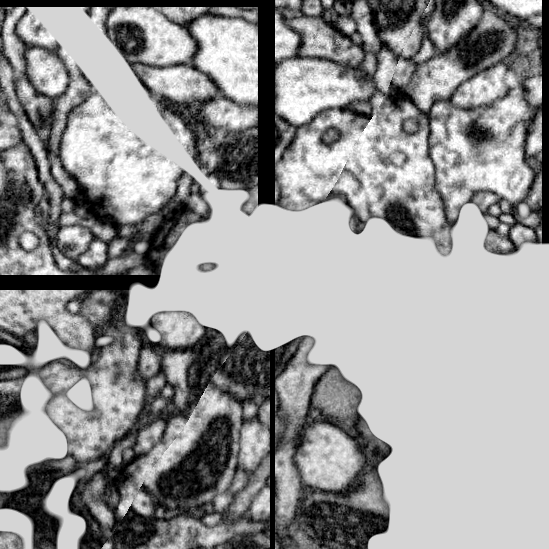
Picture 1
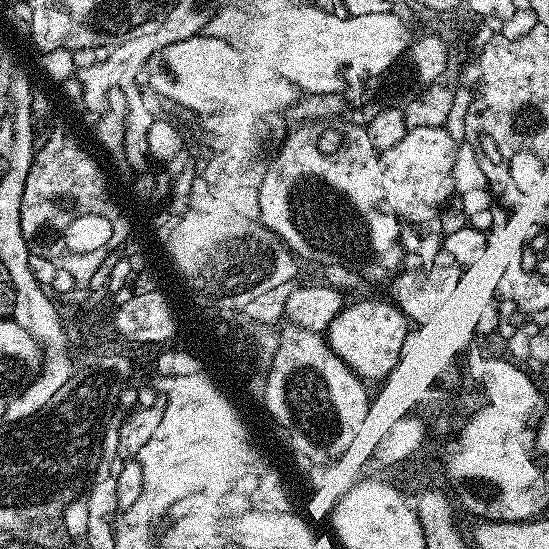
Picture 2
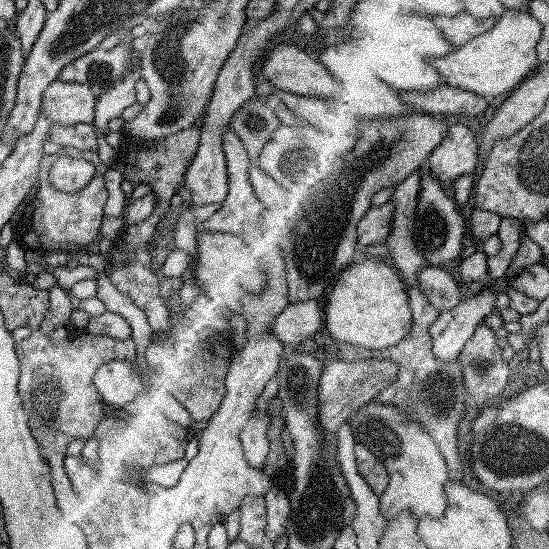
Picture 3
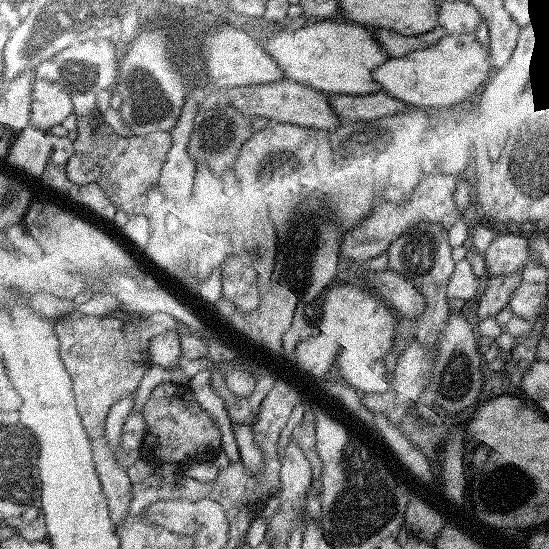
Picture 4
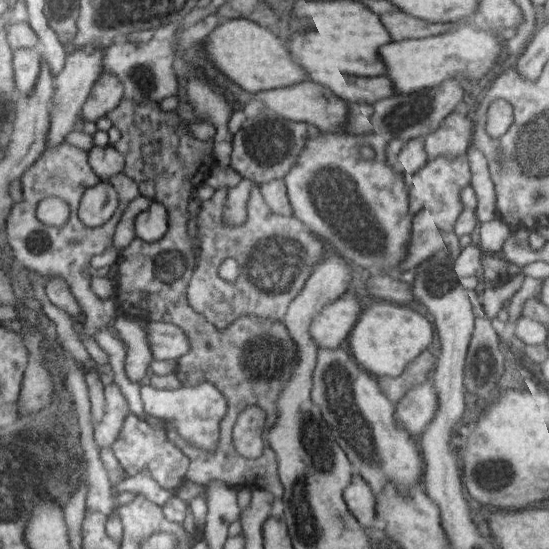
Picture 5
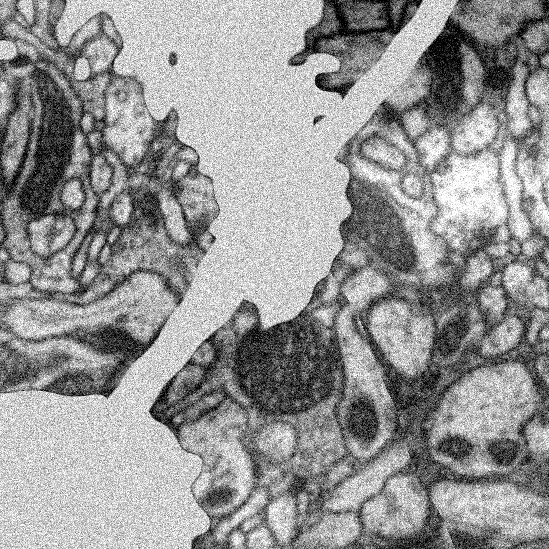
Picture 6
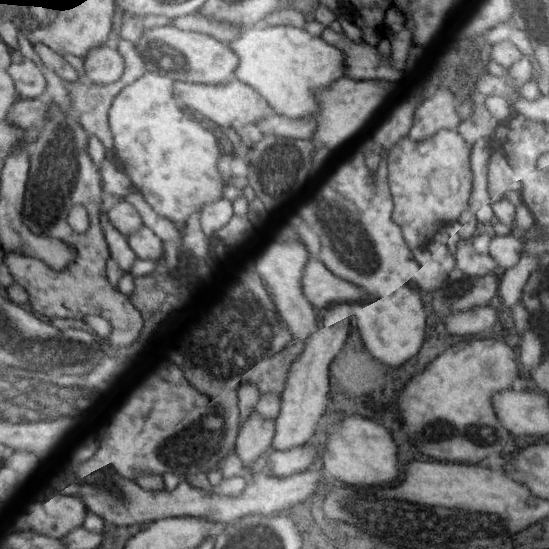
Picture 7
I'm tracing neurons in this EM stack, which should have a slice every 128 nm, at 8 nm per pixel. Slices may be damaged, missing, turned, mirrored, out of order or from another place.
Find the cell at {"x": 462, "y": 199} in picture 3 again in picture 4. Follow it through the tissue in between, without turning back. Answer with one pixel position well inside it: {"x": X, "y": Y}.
{"x": 462, "y": 195}

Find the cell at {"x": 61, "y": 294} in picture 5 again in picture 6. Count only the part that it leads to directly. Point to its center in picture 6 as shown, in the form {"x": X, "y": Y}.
{"x": 16, "y": 273}

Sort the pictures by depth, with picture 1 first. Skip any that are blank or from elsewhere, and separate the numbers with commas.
1, 7, 6, 2, 5, 4, 3

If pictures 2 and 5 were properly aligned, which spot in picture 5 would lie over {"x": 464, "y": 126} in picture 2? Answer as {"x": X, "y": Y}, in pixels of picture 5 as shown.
{"x": 483, "y": 145}

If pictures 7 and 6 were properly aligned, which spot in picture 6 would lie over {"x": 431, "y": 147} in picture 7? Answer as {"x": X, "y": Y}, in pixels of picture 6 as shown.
{"x": 477, "y": 153}

